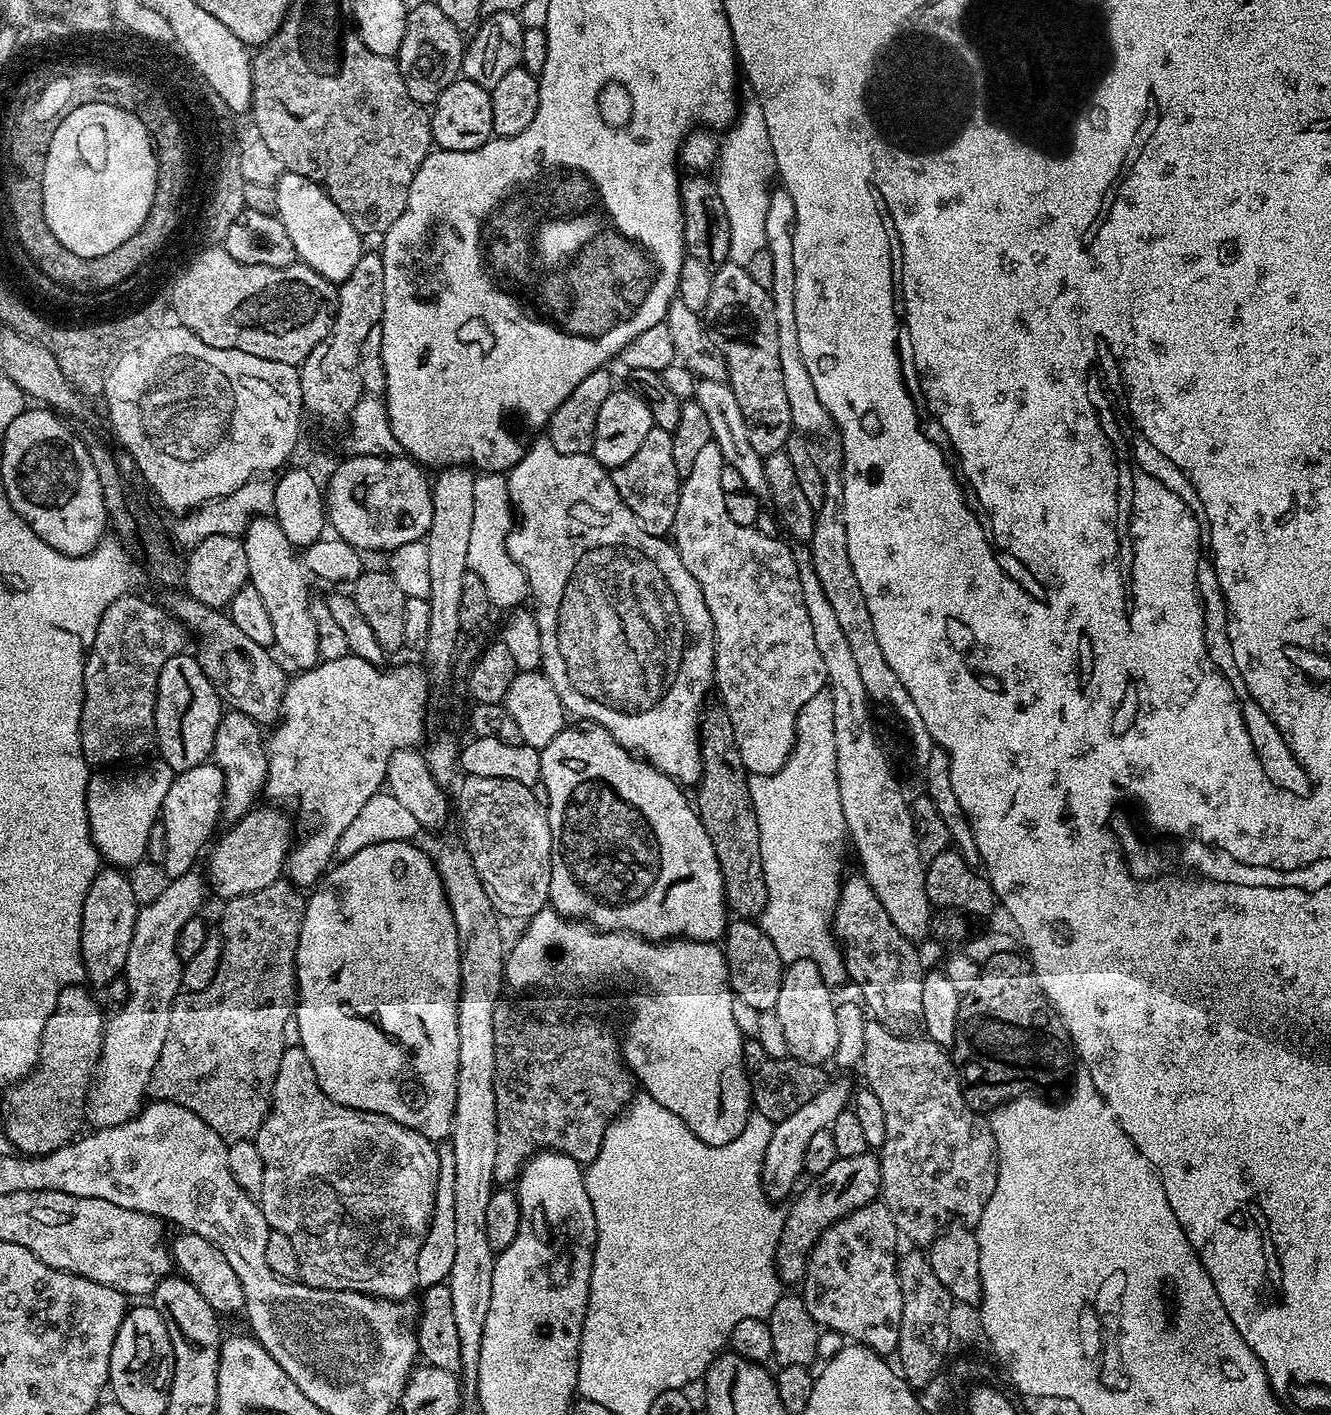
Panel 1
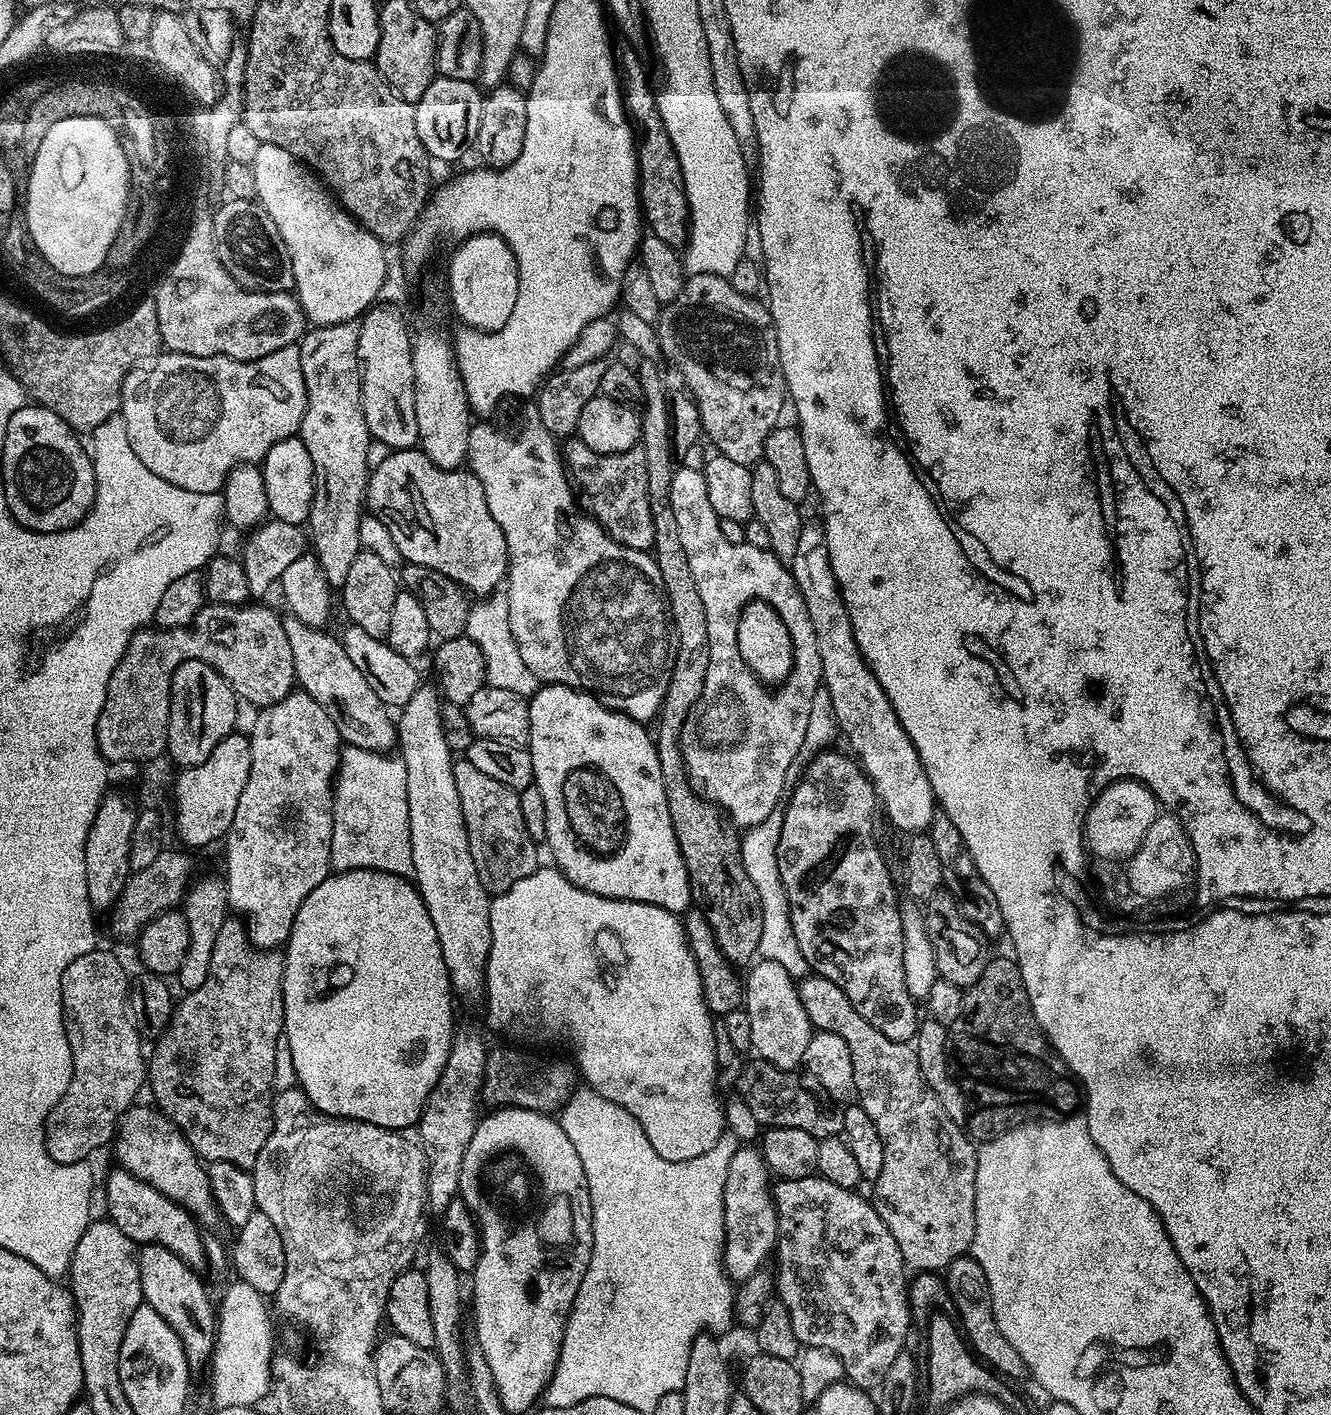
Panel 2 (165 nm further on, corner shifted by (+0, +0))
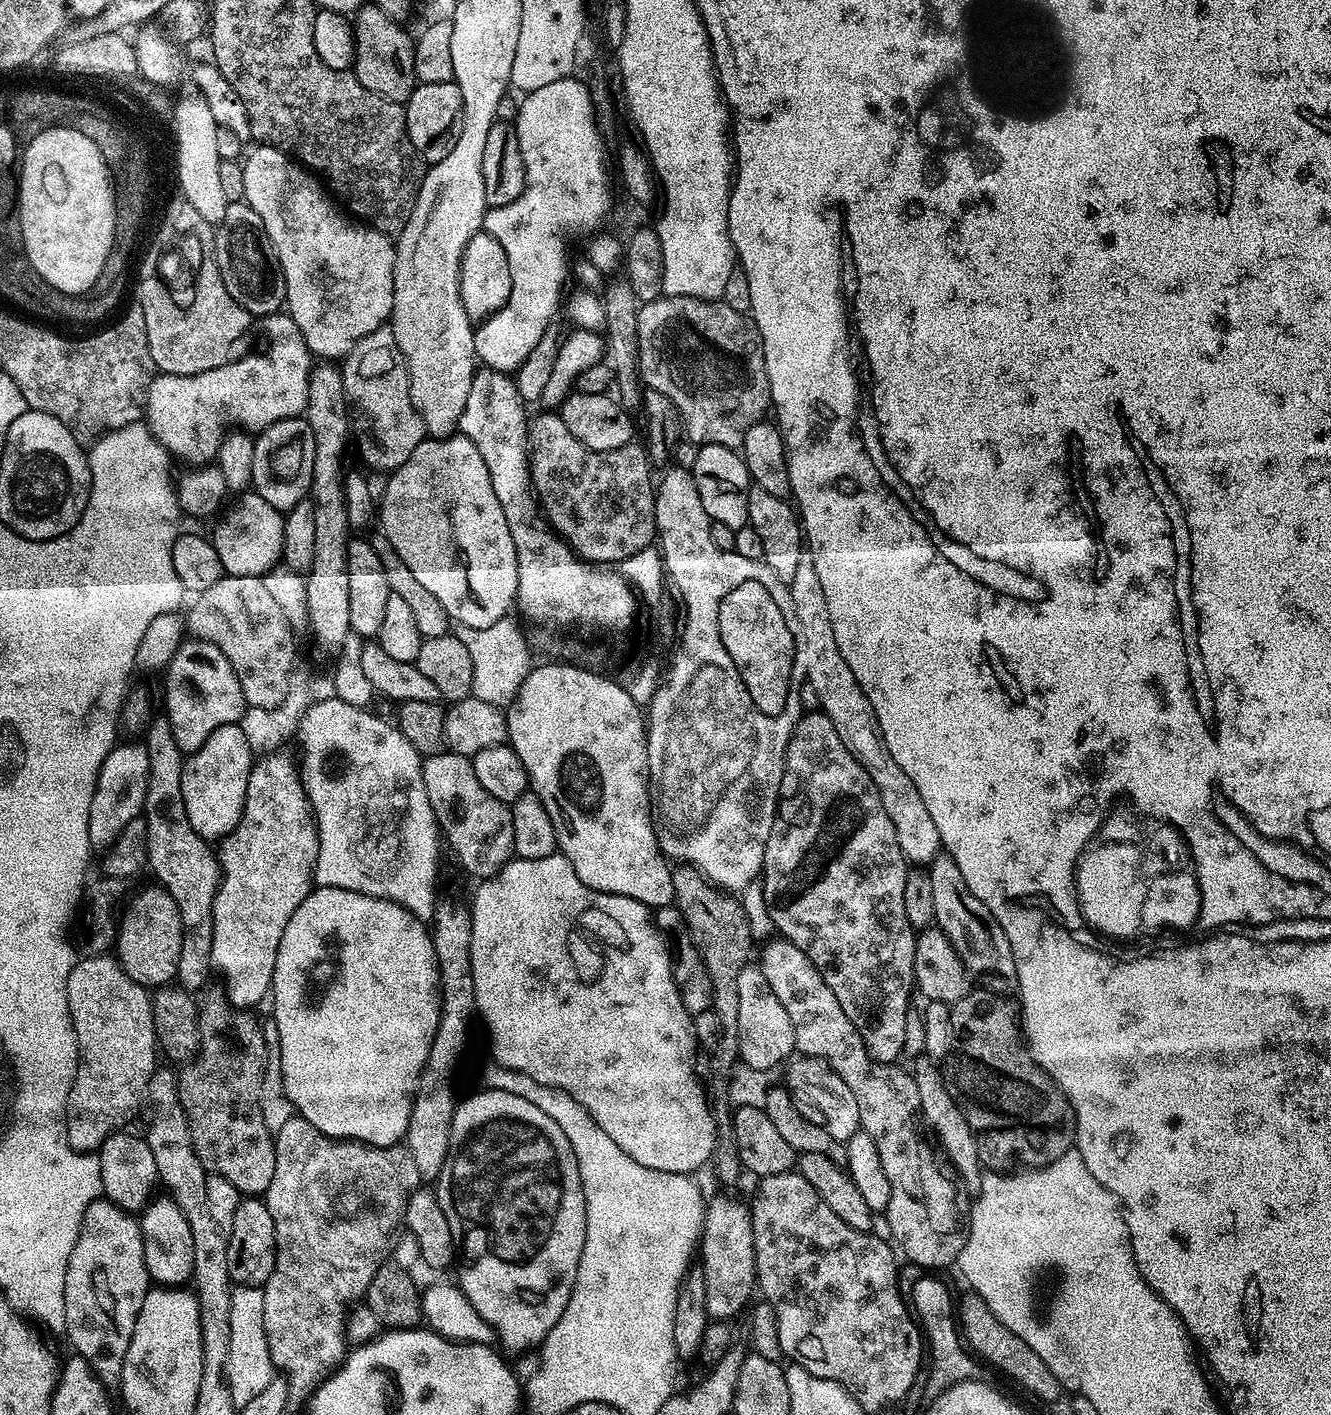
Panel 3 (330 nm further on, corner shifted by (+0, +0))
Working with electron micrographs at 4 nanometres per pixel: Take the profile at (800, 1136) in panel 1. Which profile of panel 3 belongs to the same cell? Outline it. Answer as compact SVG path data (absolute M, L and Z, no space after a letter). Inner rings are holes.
M716 1196L713 1200L711 1197L707 1201L704 1227L698 1239L698 1266L706 1282L706 1310L709 1317L716 1322L731 1321L731 1316L739 1314L757 1287L754 1230L747 1203L739 1204L724 1196Z

